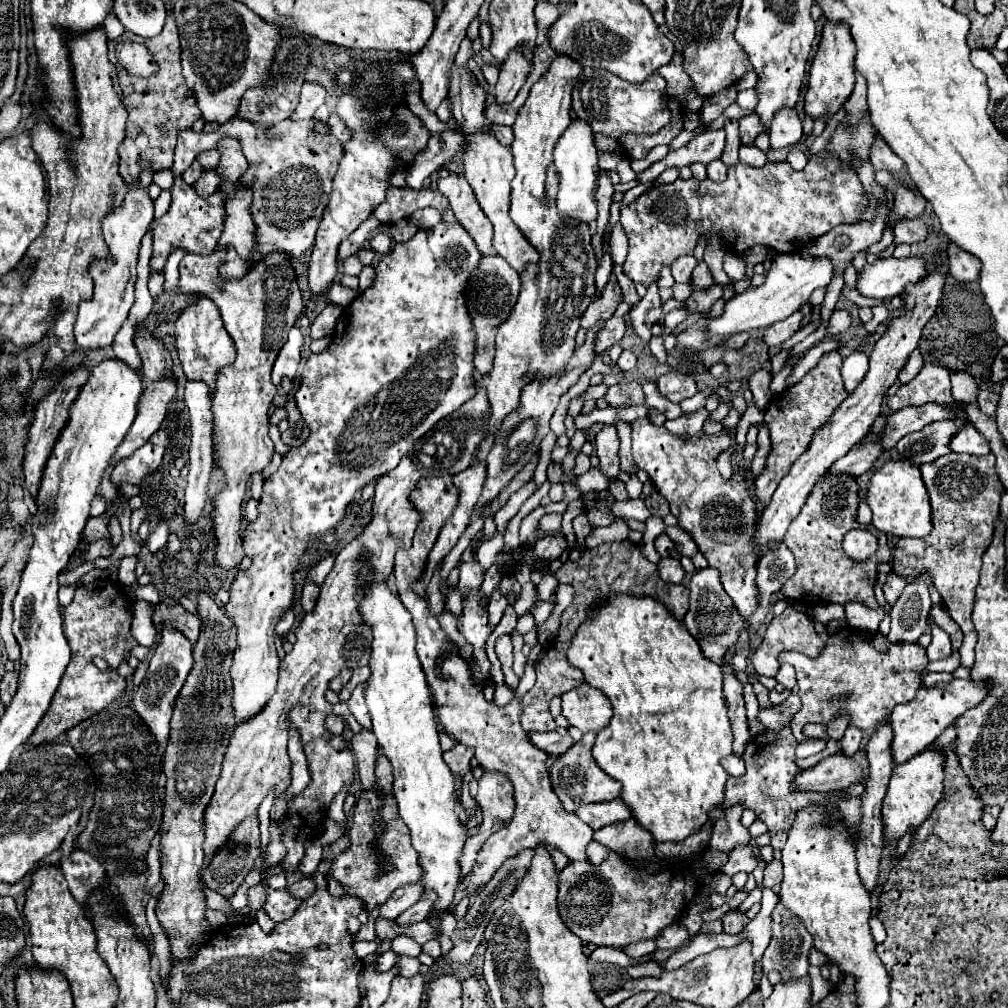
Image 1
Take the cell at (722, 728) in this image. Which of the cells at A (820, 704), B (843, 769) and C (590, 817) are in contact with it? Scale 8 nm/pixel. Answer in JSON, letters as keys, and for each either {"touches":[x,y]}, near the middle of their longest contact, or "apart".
{"A":"apart","B":"apart","C":{"touches":[628,806]}}

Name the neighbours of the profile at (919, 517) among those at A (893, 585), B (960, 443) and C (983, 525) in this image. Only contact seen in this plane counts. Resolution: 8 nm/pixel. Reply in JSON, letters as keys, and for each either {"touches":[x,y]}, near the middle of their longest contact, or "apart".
{"A":"apart","B":"apart","C":{"touches":[929,505]}}

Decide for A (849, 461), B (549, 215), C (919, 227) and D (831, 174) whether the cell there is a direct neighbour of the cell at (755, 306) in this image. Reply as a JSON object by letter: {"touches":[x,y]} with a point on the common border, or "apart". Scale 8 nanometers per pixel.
{"A":"apart","B":"apart","C":"apart","D":{"touches":[790,253]}}

